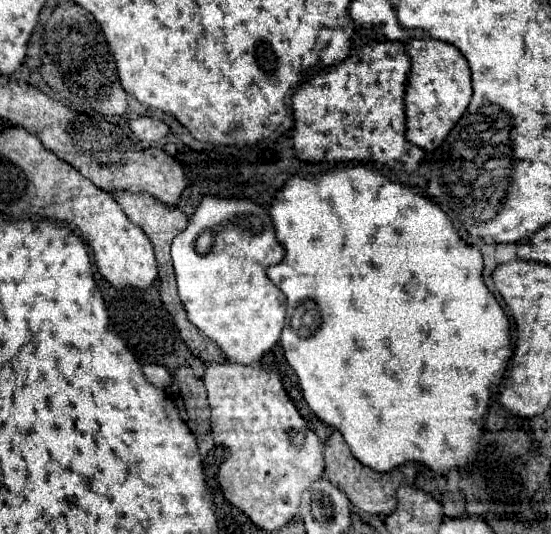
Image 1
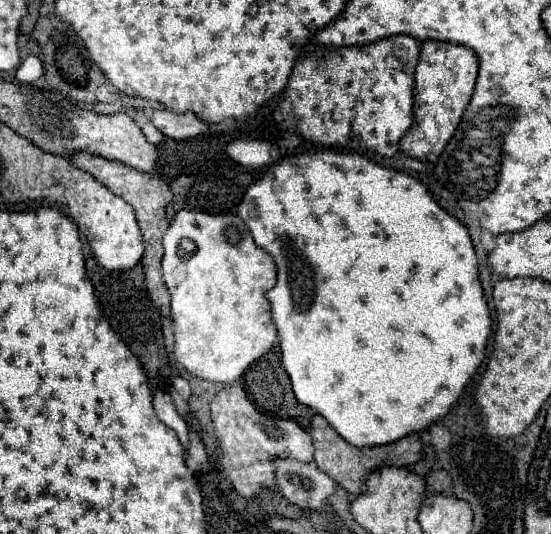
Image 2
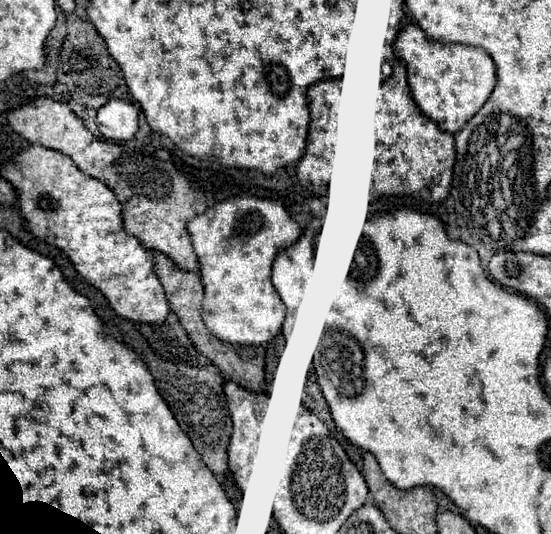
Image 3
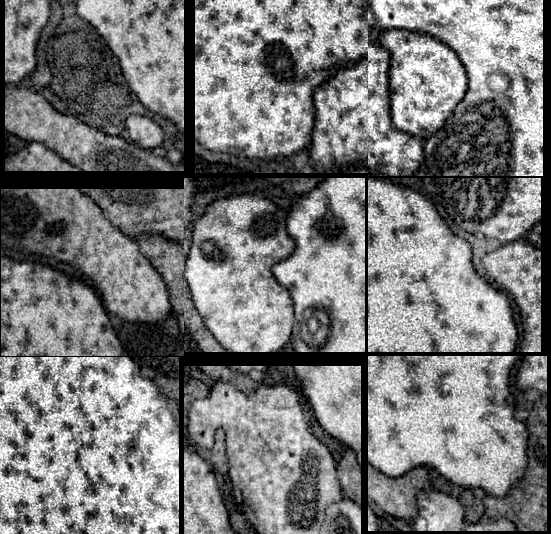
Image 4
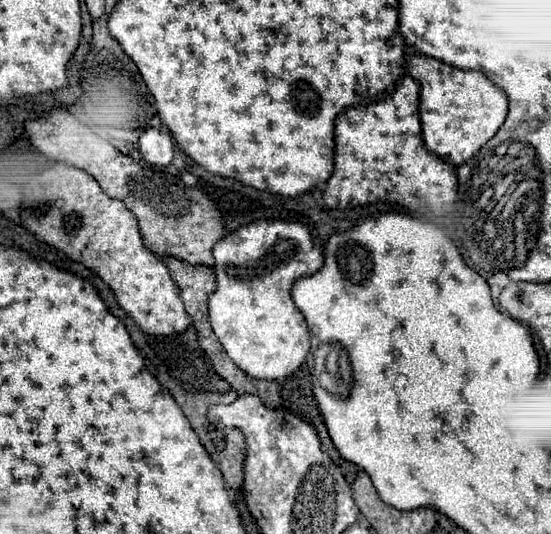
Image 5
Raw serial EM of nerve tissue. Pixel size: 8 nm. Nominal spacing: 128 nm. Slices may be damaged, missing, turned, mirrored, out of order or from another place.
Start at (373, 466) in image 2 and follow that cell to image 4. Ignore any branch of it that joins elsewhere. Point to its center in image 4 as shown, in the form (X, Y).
(396, 496)

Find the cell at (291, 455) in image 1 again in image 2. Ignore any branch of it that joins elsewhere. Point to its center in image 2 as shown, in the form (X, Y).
(250, 441)

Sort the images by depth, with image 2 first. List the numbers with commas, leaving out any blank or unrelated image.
2, 1, 4, 5, 3

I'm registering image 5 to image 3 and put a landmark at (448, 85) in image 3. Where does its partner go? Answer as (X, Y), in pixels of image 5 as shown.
(459, 112)

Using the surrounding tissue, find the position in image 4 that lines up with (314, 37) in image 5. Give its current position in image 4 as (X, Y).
(297, 10)

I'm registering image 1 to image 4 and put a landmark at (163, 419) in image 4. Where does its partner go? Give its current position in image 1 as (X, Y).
(156, 407)

